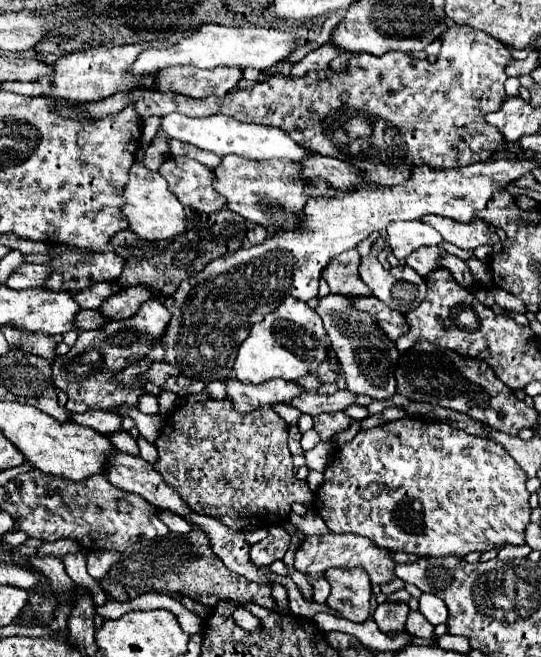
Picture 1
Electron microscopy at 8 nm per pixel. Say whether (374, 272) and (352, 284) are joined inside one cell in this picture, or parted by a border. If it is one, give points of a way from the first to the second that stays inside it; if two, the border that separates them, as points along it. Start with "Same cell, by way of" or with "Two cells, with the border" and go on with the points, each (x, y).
Two cells, with the border (360, 257), (358, 273), (361, 277), (361, 280), (363, 280), (363, 282), (367, 284), (368, 289), (370, 289), (371, 295)

